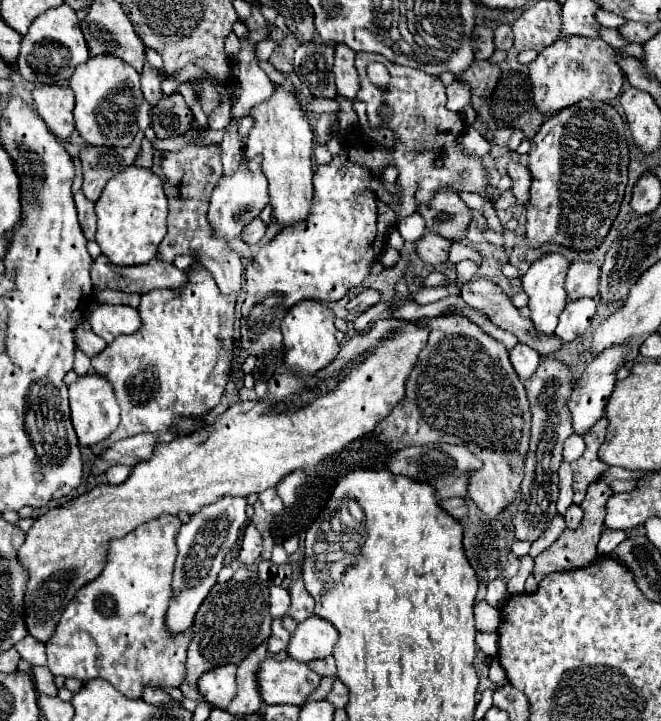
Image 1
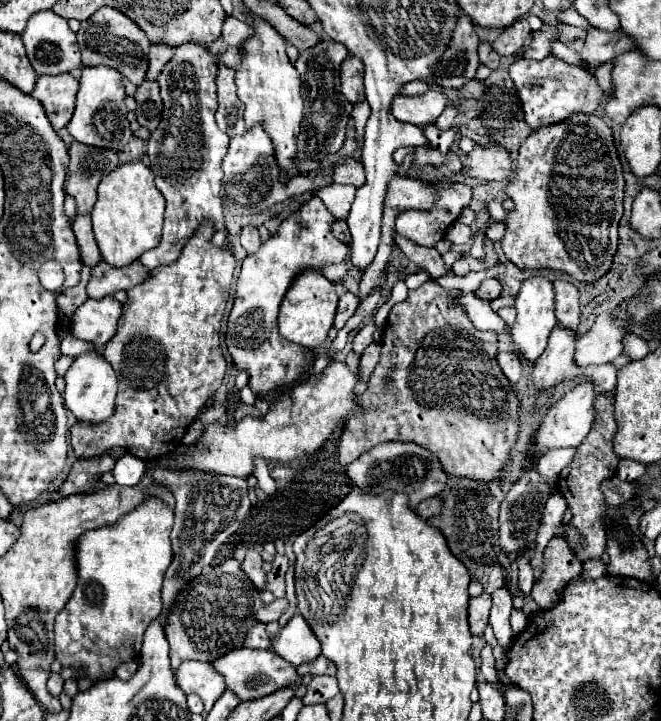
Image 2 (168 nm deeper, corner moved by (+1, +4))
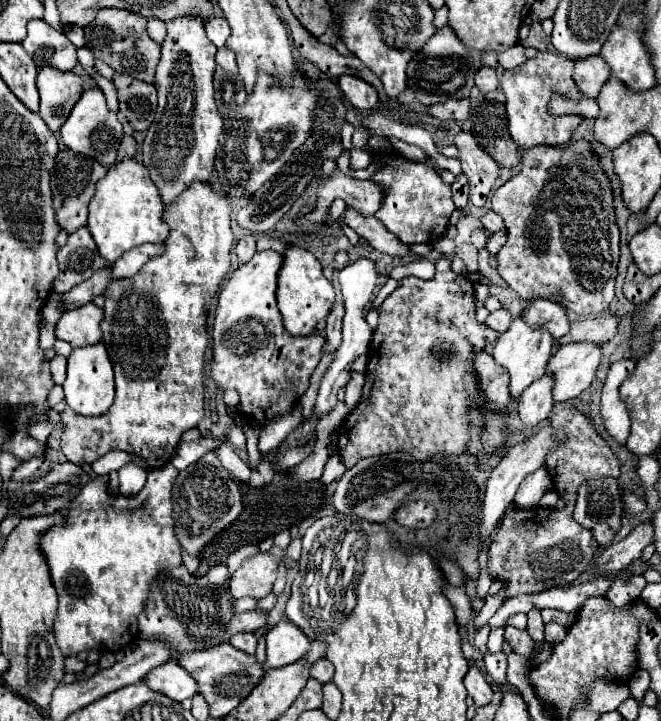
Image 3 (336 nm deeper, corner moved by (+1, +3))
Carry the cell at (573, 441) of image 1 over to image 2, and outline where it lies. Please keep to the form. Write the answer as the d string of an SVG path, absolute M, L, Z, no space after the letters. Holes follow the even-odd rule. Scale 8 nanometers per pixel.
M555 448L555 450L549 450L549 452L545 452L539 458L537 470L549 482L553 482L553 478L557 478L557 472L561 472L567 464L571 464L571 460L575 458L575 454L577 454L577 448Z

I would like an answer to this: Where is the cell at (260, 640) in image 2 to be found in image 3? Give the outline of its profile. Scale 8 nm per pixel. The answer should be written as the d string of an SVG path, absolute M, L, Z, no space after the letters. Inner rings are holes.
M237 633L237 635L233 635L231 637L231 641L229 641L235 649L239 649L239 651L245 651L245 653L255 653L255 647L257 647L257 639L255 639L255 635L253 633Z

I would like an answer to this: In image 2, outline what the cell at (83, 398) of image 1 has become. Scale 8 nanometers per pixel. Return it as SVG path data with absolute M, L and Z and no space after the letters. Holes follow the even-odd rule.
M97 352L81 354L75 358L71 368L65 374L65 406L73 412L73 416L85 424L99 424L113 416L115 412L115 394L117 394L117 376L111 364Z

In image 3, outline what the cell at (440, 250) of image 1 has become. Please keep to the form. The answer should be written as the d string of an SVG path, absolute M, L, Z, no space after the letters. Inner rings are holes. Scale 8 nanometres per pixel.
M389 151L381 157L375 153L373 161L377 163L377 171L373 173L373 181L383 187L381 209L377 211L377 219L393 233L401 243L433 243L445 235L449 217L455 211L451 199L451 185L443 183L433 167L427 163L415 163L401 157L397 151Z

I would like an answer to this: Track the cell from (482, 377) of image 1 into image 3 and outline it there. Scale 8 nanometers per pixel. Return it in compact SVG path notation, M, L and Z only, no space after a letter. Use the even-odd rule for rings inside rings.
M441 257L435 261L435 277L421 281L405 277L399 287L379 305L379 325L369 345L367 383L361 401L339 427L339 455L345 467L353 467L359 459L387 453L409 453L415 459L429 459L431 455L461 455L469 441L467 413L477 409L481 395L473 375L473 357L485 349L487 343L499 339L499 333L479 323L475 317L475 289L465 275L451 271L451 261Z

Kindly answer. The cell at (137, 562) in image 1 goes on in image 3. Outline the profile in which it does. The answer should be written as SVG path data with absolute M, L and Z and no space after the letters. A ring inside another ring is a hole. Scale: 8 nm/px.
M165 465L147 475L143 491L135 497L109 495L107 481L109 475L91 479L81 493L69 503L65 523L61 527L51 527L41 535L39 547L47 561L51 583L59 597L57 615L53 621L53 633L63 649L63 655L87 653L91 647L121 647L125 649L139 637L137 617L149 595L149 585L159 569L181 565L181 545L173 531L173 507L171 489L179 471L173 465Z

